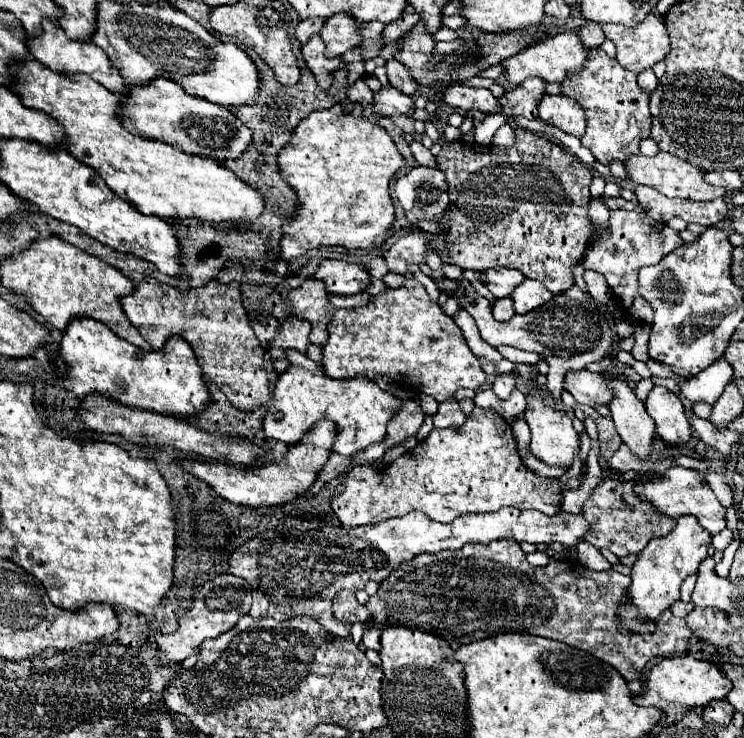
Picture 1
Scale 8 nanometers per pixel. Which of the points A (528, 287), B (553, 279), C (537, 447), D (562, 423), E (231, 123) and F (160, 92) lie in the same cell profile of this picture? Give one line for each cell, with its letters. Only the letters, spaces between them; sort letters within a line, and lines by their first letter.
A
B
C D
E F

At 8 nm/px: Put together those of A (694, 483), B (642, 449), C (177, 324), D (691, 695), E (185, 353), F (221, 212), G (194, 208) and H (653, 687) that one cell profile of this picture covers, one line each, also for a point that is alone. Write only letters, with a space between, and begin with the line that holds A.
A
B
C
D H
E
F G

